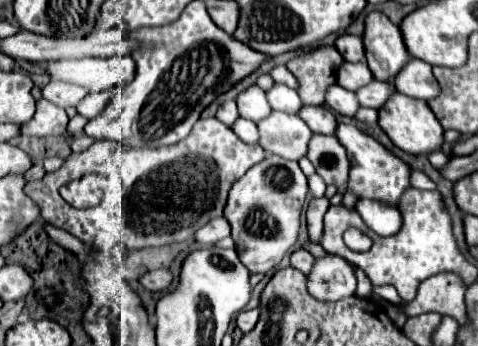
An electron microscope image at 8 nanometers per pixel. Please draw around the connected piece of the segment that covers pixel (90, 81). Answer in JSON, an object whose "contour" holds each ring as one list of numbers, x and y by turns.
{"contour":[[130,56,110,58,82,58,82,60,58,60,44,62,50,78,80,84,88,92,102,92,112,86,126,86,136,74,136,64]]}

